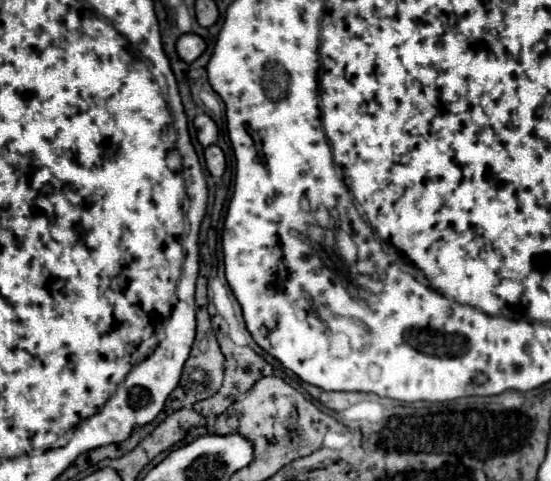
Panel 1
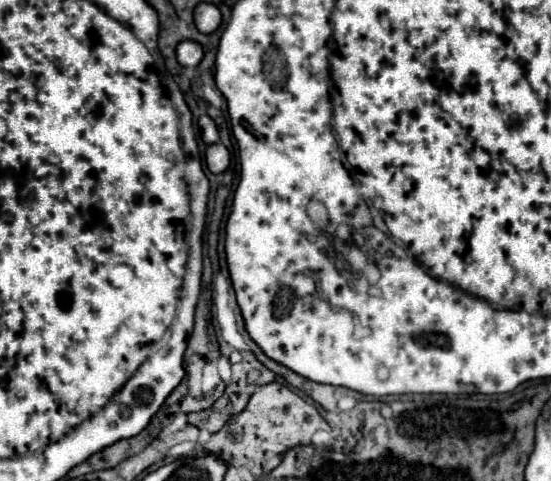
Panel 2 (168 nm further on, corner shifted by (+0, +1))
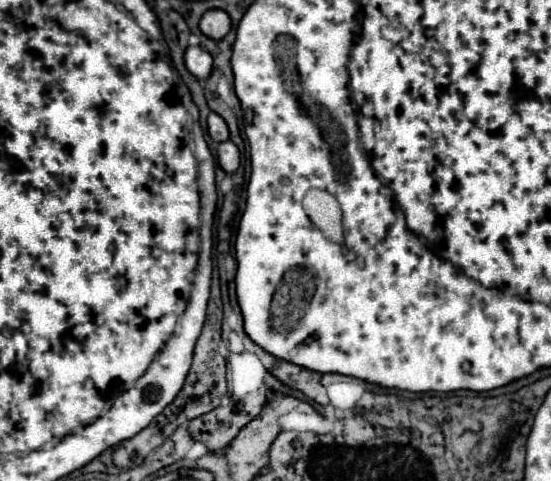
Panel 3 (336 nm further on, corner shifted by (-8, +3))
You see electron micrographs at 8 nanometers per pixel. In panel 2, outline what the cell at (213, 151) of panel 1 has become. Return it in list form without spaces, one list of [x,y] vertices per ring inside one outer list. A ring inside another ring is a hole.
[[[213,143],[205,151],[205,161],[211,173],[223,173],[229,167],[229,151],[223,143]]]

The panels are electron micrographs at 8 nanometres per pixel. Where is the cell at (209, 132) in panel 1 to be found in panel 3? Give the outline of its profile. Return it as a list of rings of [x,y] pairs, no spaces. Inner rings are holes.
[[[211,113],[207,119],[209,125],[209,135],[213,141],[227,141],[229,139],[229,129],[223,117],[219,117],[217,113]]]

